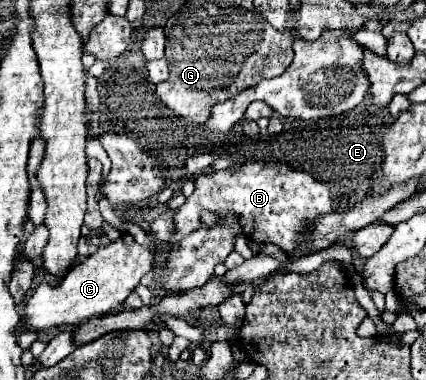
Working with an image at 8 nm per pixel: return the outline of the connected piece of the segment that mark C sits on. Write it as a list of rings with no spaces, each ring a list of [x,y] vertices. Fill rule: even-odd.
[[[116,239],[104,247],[98,247],[98,251],[84,263],[72,267],[62,283],[50,285],[42,281],[24,307],[22,323],[32,331],[48,331],[50,327],[80,325],[92,317],[116,313],[140,279],[152,271],[152,267],[154,255],[150,245],[138,245],[136,241],[124,243],[122,239]]]

